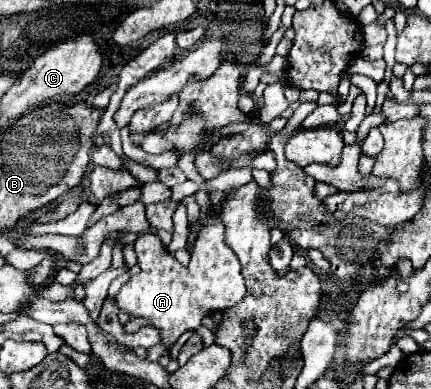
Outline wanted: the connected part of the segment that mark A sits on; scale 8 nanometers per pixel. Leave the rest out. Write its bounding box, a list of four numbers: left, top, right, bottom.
[115,190,245,344]

